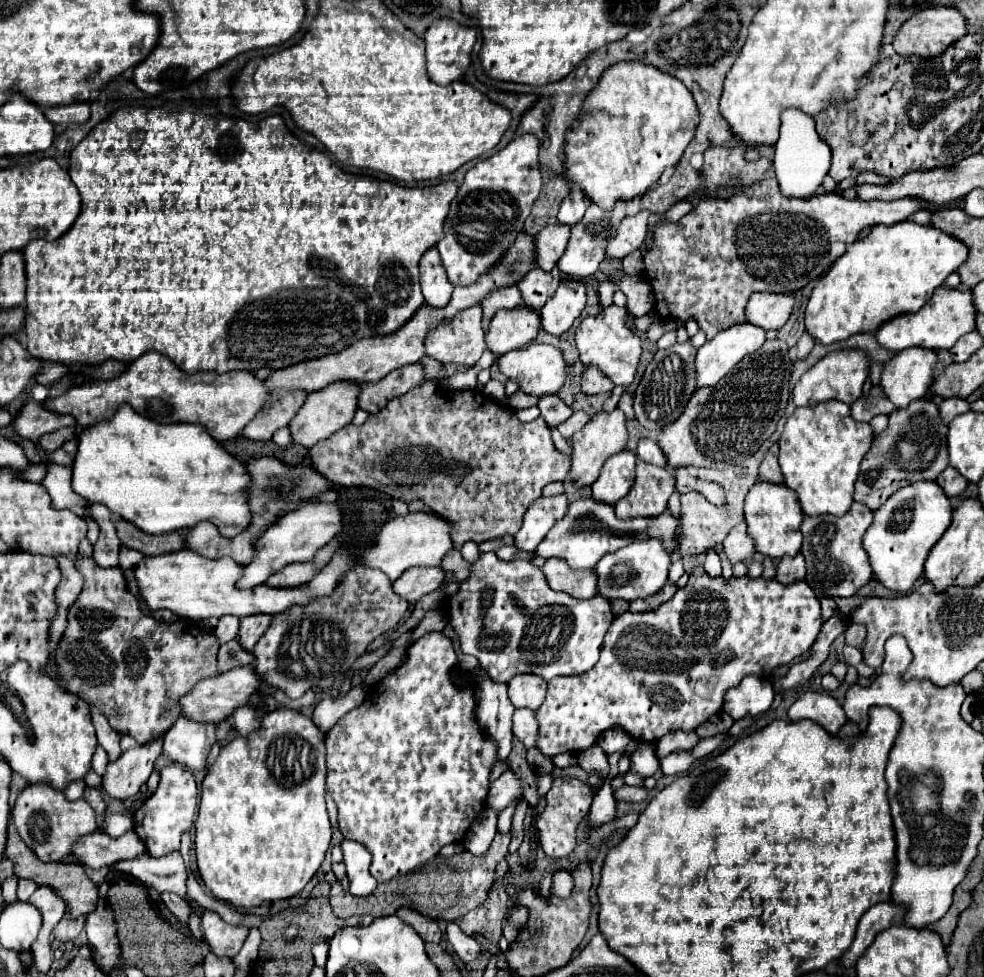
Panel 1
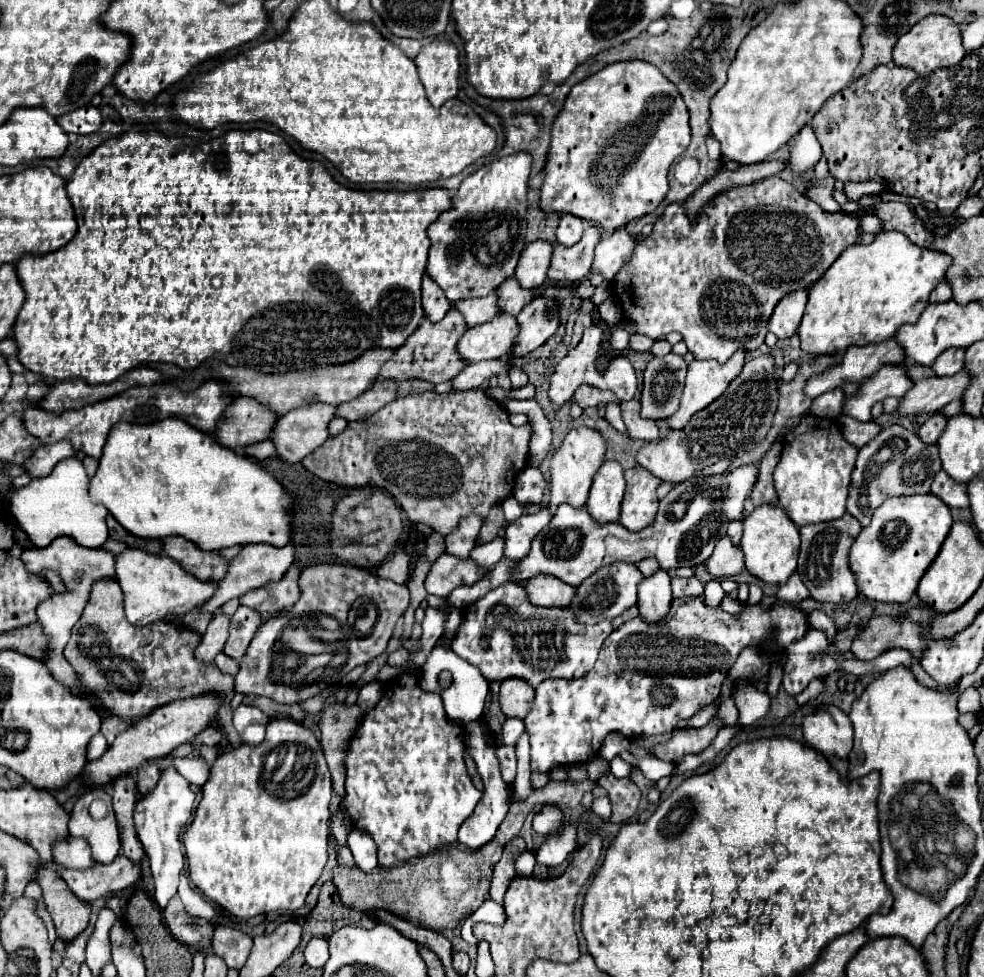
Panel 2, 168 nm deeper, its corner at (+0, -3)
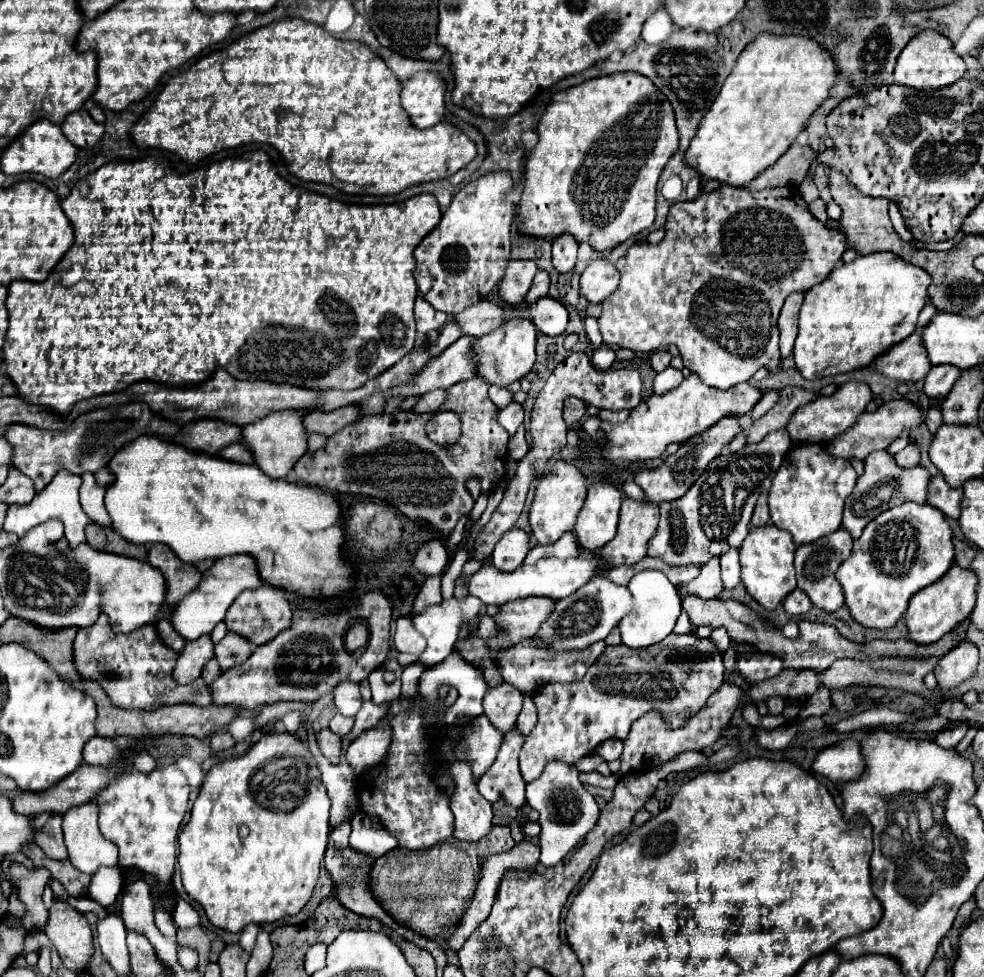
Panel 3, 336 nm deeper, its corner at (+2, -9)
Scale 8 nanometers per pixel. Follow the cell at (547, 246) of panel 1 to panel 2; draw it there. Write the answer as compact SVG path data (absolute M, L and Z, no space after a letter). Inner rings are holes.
M548 241L528 243L520 255L516 267L516 281L524 285L524 289L538 289L546 283L546 271L550 267L552 247Z

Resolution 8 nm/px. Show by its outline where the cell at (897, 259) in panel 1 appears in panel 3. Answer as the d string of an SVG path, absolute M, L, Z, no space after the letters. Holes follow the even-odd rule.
M872 253L858 255L850 263L840 263L828 279L806 291L802 311L800 311L800 329L794 345L794 359L798 371L806 379L846 373L858 367L868 367L872 359L898 341L906 339L916 329L916 319L924 303L928 301L928 287L932 279L930 273L918 265L906 263L896 253Z

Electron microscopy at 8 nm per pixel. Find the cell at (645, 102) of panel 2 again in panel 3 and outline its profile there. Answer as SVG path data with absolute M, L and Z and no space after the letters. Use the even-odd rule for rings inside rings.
M610 73L602 75L590 81L584 81L580 85L568 87L564 91L558 91L552 101L548 103L544 111L544 119L540 119L538 127L538 145L530 151L526 161L526 181L524 181L524 193L518 203L518 231L524 235L544 235L548 239L554 239L562 233L570 233L576 237L576 241L590 243L596 251L606 251L616 247L618 243L630 239L632 235L638 235L652 227L656 217L656 185L660 179L662 169L670 161L670 157L678 151L678 127L676 127L676 115L670 105L670 101L664 97L662 91L650 83L648 77L640 73Z

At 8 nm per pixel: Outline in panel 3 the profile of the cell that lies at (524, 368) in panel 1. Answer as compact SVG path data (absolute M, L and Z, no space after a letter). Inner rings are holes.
M434 389L434 391L428 391L420 397L420 401L412 407L416 413L434 413L440 409L440 405L446 401L448 397L448 391L446 389Z

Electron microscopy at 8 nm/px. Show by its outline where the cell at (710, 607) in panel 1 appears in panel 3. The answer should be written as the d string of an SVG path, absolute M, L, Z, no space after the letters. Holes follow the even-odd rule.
M694 633L670 635L668 645L656 643L648 647L648 653L654 653L654 657L636 657L634 653L640 649L630 649L626 645L608 647L608 653L612 651L618 655L602 655L582 681L564 685L548 683L534 695L538 723L526 737L520 751L520 771L526 783L538 779L550 761L574 765L606 739L616 737L624 741L632 723L650 711L658 711L662 717L666 717L666 725L672 729L682 727L684 723L678 719L678 713L688 711L690 717L694 717L710 695L714 695L724 683L724 653L710 637L702 639ZM672 637L680 639L674 641Z

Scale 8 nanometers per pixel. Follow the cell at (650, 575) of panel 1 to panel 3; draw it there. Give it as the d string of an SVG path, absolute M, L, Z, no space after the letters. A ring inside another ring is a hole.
M596 575L592 577L592 583L586 583L584 587L580 587L580 591L556 603L554 613L548 617L548 623L540 627L536 637L548 639L548 643L552 641L552 647L566 651L588 647L588 643L606 639L606 635L620 623L620 619L628 615L628 611L632 611L632 603L634 599L628 587L614 583L604 575Z

